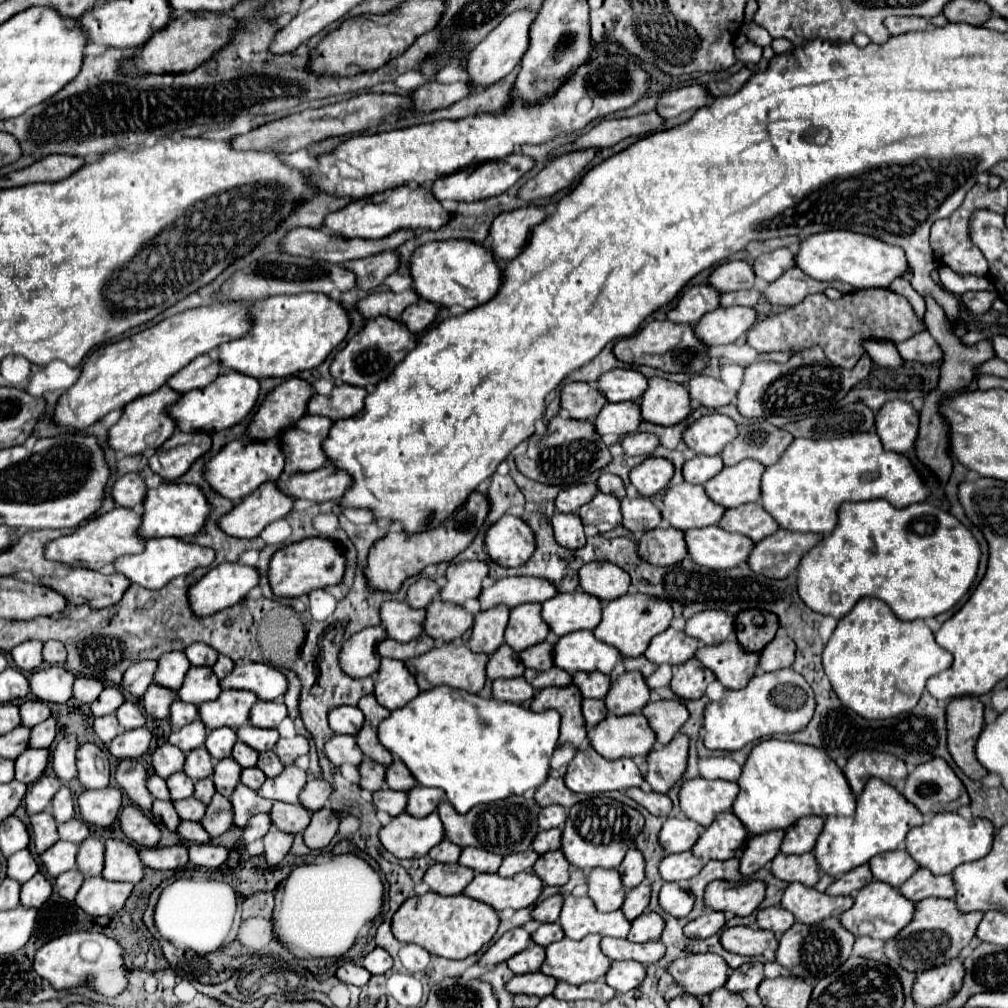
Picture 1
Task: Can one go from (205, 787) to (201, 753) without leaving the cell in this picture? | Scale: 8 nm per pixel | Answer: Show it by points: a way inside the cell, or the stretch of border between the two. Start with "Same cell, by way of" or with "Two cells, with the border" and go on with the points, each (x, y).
Two cells, with the border (195, 783), (197, 781), (200, 781), (202, 778), (213, 777)

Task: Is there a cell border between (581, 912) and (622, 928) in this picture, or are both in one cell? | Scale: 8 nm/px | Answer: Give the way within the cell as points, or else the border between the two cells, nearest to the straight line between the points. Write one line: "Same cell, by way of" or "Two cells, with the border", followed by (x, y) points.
Same cell, by way of (602, 922)

